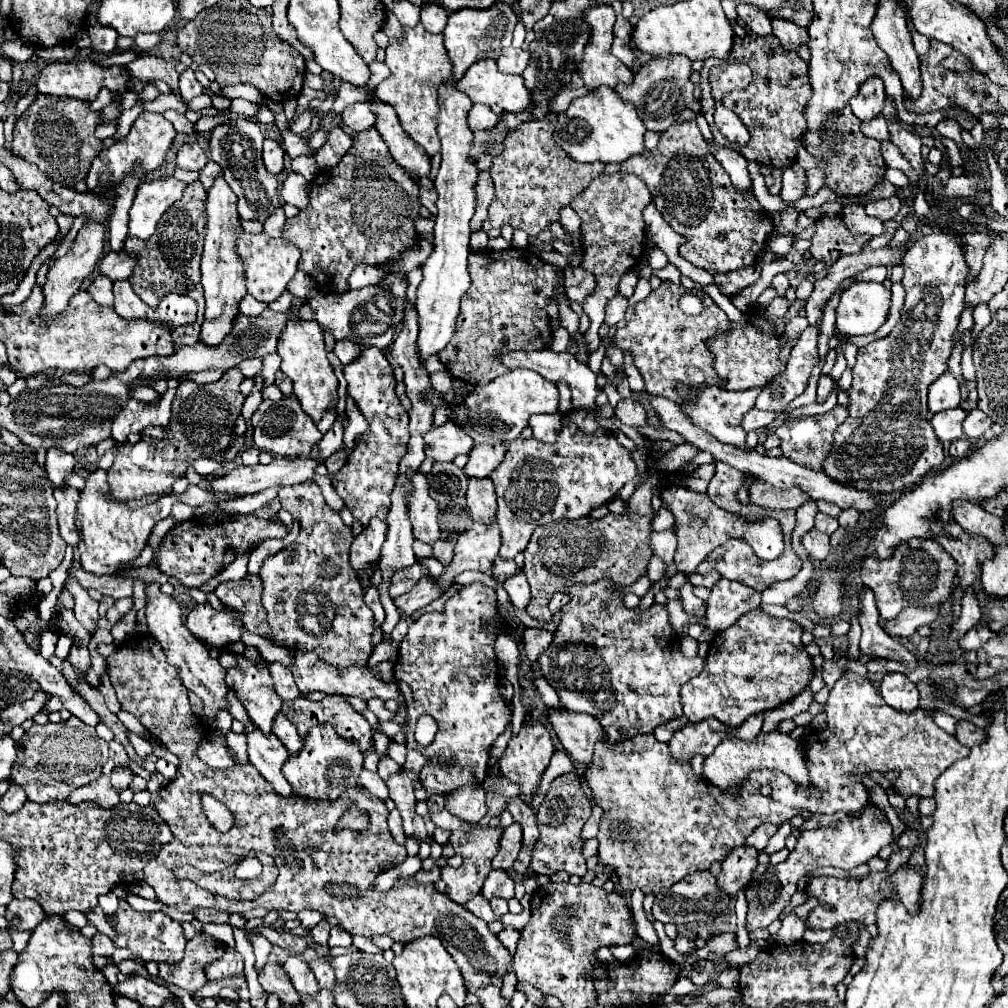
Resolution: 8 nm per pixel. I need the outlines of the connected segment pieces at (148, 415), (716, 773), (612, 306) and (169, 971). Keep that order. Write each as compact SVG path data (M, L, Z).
M176 379L167 381L168 390L155 403L143 403L143 401L129 401L125 405L125 411L117 415L113 421L113 439L115 441L127 441L127 435L133 431L143 431L145 427L159 425L165 427L172 417L171 405L175 397L179 382Z
M779 731L761 733L761 741L753 741L753 743L741 743L737 739L725 739L725 743L721 743L721 747L717 747L717 751L713 751L713 755L709 755L709 763L705 763L703 775L721 793L725 791L725 795L737 797L737 793L741 791L741 785L749 777L749 773L761 771L761 769L781 771L787 777L791 777L795 783L801 783L805 787L811 785L809 771L807 771L807 765L803 759L801 741L791 739L789 735L779 733Z
M617 293L613 299L609 299L609 303L605 307L605 323L617 325L625 317L625 311L627 311L627 297Z
M199 933L197 937L187 941L185 957L179 963L159 963L159 977L175 983L177 987L193 993L201 985L207 983L203 967L215 959L219 959L225 951L225 943Z

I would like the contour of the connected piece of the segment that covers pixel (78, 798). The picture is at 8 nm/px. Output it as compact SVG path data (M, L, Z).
M101 775L97 783L89 783L85 787L79 787L69 795L69 803L83 803L83 801L95 801L101 807L115 807L119 803L119 793L113 789L109 775Z

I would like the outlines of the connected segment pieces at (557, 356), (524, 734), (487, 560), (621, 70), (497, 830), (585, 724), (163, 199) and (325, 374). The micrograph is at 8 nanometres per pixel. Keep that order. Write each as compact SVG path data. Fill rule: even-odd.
M543 349L543 351L531 351L531 353L525 353L525 351L513 351L513 353L507 353L503 355L503 363L505 367L509 369L531 369L531 371L537 371L539 375L543 375L545 379L557 383L557 381L565 381L571 389L571 397L573 397L573 409L591 409L593 403L595 403L595 397L601 393L601 389L597 387L597 381L595 381L595 375L593 371L585 365L585 363L579 363L575 359L573 353L555 353L551 349Z
M529 715L529 719L523 721L521 731L509 739L509 745L503 751L503 757L499 759L499 769L505 777L509 777L511 781L517 781L521 785L521 797L525 803L531 803L531 791L535 789L541 773L547 769L553 751L555 751L555 747L553 747L551 735L537 715Z
M497 521L491 523L473 523L473 527L459 535L455 543L455 555L445 573L437 577L437 583L443 589L453 585L453 577L463 571L477 571L491 575L493 561L501 547L501 531Z
M599 5L599 7L591 7L585 11L585 17L583 21L589 25L591 29L591 35L589 35L589 41L585 45L585 53L583 53L583 61L579 63L579 69L581 69L581 75L583 75L583 81L587 87L595 89L595 87L601 87L601 85L607 85L607 87L615 87L617 83L631 83L633 79L633 73L617 59L611 55L611 43L613 43L613 23L615 23L615 11L611 5Z
M473 827L469 833L467 831L453 831L449 841L455 849L455 853L459 853L463 857L463 865L459 869L443 869L441 879L447 883L447 895L457 901L457 903L467 903L471 897L475 897L481 891L481 883L485 883L491 867L491 859L495 857L497 849L499 849L499 839L503 835L503 827Z
M549 709L549 721L575 763L589 765L593 761L595 743L603 739L603 727L593 715L571 713L565 709Z
M175 177L141 183L129 211L129 237L149 239L155 233L161 215L181 199L185 187L187 185Z
M287 319L287 325L279 335L277 353L283 359L281 371L293 381L295 397L299 399L305 413L309 413L317 423L323 411L329 405L337 403L337 377L331 363L325 357L327 353L323 345L323 329L319 327L319 323L309 323L303 319Z

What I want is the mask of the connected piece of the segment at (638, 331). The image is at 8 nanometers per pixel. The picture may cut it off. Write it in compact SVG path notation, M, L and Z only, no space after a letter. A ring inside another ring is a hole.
M663 281L659 289L651 291L647 299L637 303L633 319L625 325L625 329L617 329L613 343L621 347L623 351L631 351L635 357L635 365L643 375L645 389L653 395L665 395L667 399L673 399L679 403L683 395L675 389L675 383L685 385L711 385L713 381L719 383L717 373L713 371L713 355L705 347L705 339L709 335L717 335L717 331L725 331L729 327L727 315L713 303L701 289L700 299L703 303L703 313L697 317L685 315L679 309L679 297L683 293L690 292L683 285L673 285L669 281Z

